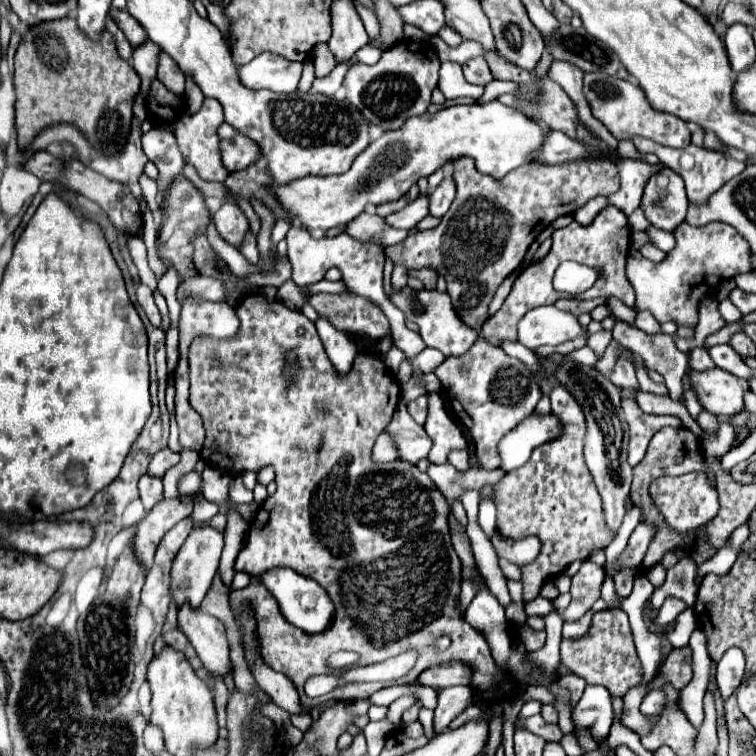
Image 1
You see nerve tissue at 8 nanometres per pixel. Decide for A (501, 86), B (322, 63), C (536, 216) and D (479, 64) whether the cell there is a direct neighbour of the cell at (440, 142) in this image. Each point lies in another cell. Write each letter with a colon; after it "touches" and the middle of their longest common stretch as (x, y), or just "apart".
A: touches (486, 102)
B: apart
C: touches (487, 173)
D: apart

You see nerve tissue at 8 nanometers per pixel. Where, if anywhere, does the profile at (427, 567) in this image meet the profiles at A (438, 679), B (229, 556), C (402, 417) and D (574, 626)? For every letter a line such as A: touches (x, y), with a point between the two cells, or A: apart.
A: touches (451, 660)
B: touches (238, 554)
C: touches (392, 416)
D: apart

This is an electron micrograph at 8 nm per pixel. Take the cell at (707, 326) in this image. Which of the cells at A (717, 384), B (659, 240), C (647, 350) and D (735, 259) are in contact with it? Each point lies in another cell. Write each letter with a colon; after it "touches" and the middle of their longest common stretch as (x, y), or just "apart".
A: apart
B: apart
C: touches (678, 346)
D: touches (698, 312)

